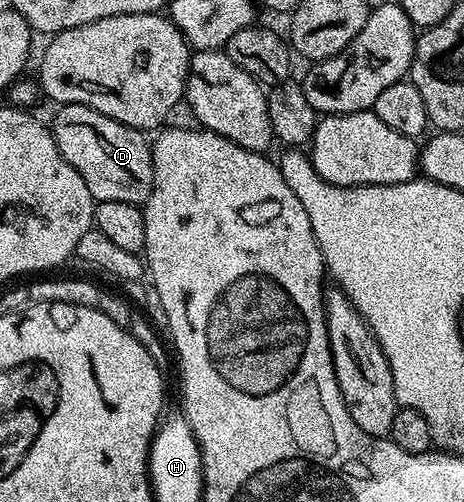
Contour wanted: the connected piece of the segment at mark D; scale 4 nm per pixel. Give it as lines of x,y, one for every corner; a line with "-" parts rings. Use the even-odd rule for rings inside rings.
63,104
56,110
53,133
59,154
83,177
92,198
99,202
146,202
153,189
148,139
88,106

